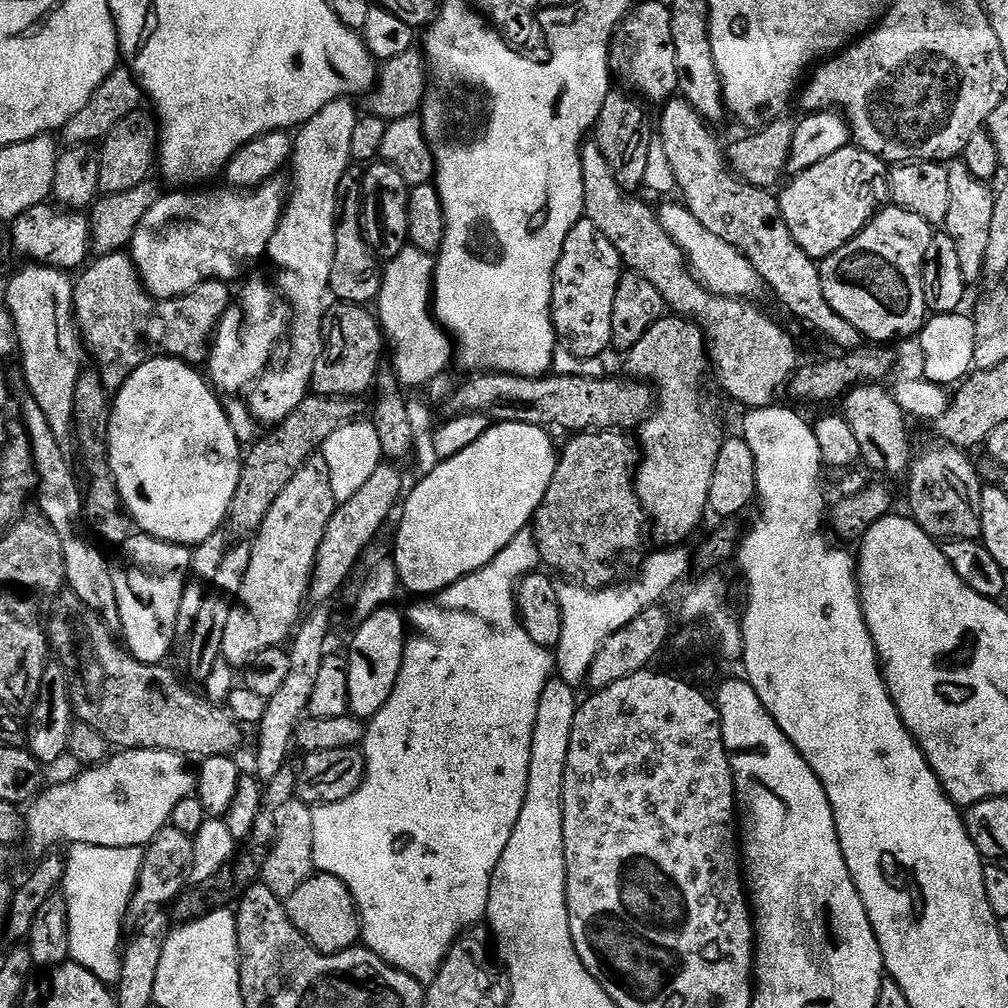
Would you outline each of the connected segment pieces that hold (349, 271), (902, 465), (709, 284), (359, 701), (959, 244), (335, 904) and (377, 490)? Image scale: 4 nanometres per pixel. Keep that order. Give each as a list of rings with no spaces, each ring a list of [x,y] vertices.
[[[349,170],[342,176],[338,186],[336,249],[334,250],[334,270],[330,270],[328,287],[337,301],[346,304],[371,305],[380,295],[381,261],[368,248],[364,240],[364,229],[360,227],[362,207],[362,180],[359,173]]]
[[[878,383],[859,384],[856,388],[851,388],[843,397],[842,414],[854,429],[854,438],[858,441],[863,467],[869,473],[877,472],[880,475],[877,477],[880,478],[900,475],[903,477],[914,459],[912,444],[908,441],[909,421],[898,406],[895,395],[889,389],[887,392],[884,387],[883,383]]]
[[[664,202],[661,203],[664,205],[659,205],[660,221],[666,234],[670,234],[670,238],[683,250],[684,258],[688,261],[688,266],[692,269],[692,276],[697,282],[703,288],[708,288],[719,296],[729,296],[735,300],[749,302],[755,301],[757,299],[755,296],[765,291],[764,280],[758,274],[758,270],[750,266],[748,259],[734,245],[730,242],[722,242],[722,238],[710,234],[710,230],[706,230],[702,222],[698,222],[698,218],[694,218],[694,214],[690,214],[690,210],[685,208],[683,203],[668,203],[672,202]]]
[[[385,606],[363,617],[348,644],[348,710],[365,722],[386,706],[400,677],[406,643],[406,616],[403,611]]]
[[[963,162],[949,163],[947,169],[950,180],[950,210],[946,210],[943,227],[954,242],[954,250],[958,250],[958,263],[965,285],[972,286],[972,283],[978,278],[981,279],[984,273],[990,217],[994,215],[996,193],[985,181],[974,178],[970,170],[966,170]]]
[[[325,872],[309,876],[286,901],[290,922],[309,942],[326,956],[357,947],[360,935],[360,911],[356,908],[350,890],[338,878]]]
[[[381,462],[366,484],[349,501],[341,503],[330,518],[326,534],[322,538],[322,546],[318,546],[316,565],[312,570],[310,600],[313,605],[327,605],[328,599],[347,582],[348,575],[355,570],[356,563],[360,560],[360,555],[371,546],[372,539],[387,522],[396,499],[398,504],[405,488],[404,480],[396,468],[399,467],[395,463]]]

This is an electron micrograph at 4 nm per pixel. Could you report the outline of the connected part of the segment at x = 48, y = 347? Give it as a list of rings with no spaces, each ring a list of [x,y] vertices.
[[[28,262],[23,265],[25,268],[17,270],[13,276],[7,277],[8,289],[6,290],[6,298],[3,303],[8,309],[8,313],[14,318],[14,326],[18,330],[18,340],[20,346],[18,349],[18,361],[20,360],[20,368],[24,371],[24,385],[23,387],[34,398],[34,402],[38,402],[38,410],[42,410],[42,414],[46,414],[46,422],[50,422],[50,430],[54,430],[54,438],[65,450],[71,449],[73,440],[74,444],[74,425],[76,422],[76,407],[74,406],[74,386],[78,382],[80,373],[82,371],[82,363],[80,364],[80,352],[82,353],[82,337],[79,327],[76,322],[76,307],[74,306],[74,284],[70,279],[68,281],[69,273],[58,268],[49,268],[46,264],[38,264],[35,262]]]

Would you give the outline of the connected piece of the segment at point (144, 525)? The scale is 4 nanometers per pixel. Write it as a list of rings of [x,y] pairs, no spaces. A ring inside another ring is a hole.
[[[158,356],[138,366],[124,385],[115,389],[106,445],[112,476],[135,527],[158,540],[185,546],[198,545],[225,527],[242,463],[240,440],[227,410],[220,405],[221,397],[196,372],[199,371],[193,365],[168,356]]]

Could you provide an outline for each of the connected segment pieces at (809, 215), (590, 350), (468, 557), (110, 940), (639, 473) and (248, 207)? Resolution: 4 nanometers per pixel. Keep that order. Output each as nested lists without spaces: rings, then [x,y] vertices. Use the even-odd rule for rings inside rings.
[[[849,146],[810,166],[810,170],[795,173],[792,181],[789,179],[783,185],[784,193],[779,193],[778,199],[784,221],[790,226],[794,242],[802,246],[807,256],[817,262],[824,261],[868,225],[878,211],[876,175],[885,168],[884,161],[874,154]]]
[[[586,218],[570,230],[562,246],[562,254],[552,275],[552,324],[556,327],[556,339],[580,360],[596,360],[604,351],[609,351],[612,343],[612,315],[614,314],[614,294],[622,275],[622,265],[618,250],[610,246],[610,238]]]
[[[493,423],[486,430],[486,434],[482,434],[482,438],[478,438],[478,442],[473,442],[471,446],[466,446],[466,450],[462,450],[462,454],[454,454],[454,458],[449,460],[441,460],[435,466],[433,472],[428,472],[416,485],[407,493],[406,499],[403,501],[404,513],[400,516],[400,525],[396,528],[396,556],[394,555],[394,563],[396,565],[396,578],[401,589],[404,588],[410,595],[416,596],[412,598],[427,598],[436,595],[437,592],[446,590],[450,586],[454,586],[454,582],[458,582],[462,578],[466,578],[470,574],[474,574],[478,570],[482,570],[482,566],[486,566],[496,556],[501,555],[512,544],[512,539],[523,530],[524,527],[533,523],[537,510],[544,503],[544,495],[550,486],[550,482],[554,478],[554,470],[558,463],[557,445],[552,445],[552,440],[547,431],[538,426],[526,426],[525,424],[497,424]]]
[[[73,844],[66,852],[62,895],[68,911],[68,954],[71,963],[86,966],[105,982],[115,981],[120,974],[120,919],[129,911],[129,894],[136,890],[143,861],[144,848]]]
[[[665,314],[661,320],[654,322],[654,326],[650,326],[650,330],[646,330],[646,334],[642,334],[642,338],[638,338],[638,342],[632,348],[629,348],[626,353],[628,359],[629,377],[635,378],[641,382],[651,382],[654,385],[655,395],[658,397],[658,407],[653,411],[652,415],[647,420],[639,425],[640,440],[638,439],[639,460],[634,473],[634,483],[636,493],[644,507],[644,515],[650,521],[650,532],[656,535],[657,545],[660,546],[680,546],[685,543],[684,539],[699,526],[704,520],[704,512],[709,511],[708,507],[708,491],[710,490],[710,478],[714,478],[714,462],[718,462],[718,450],[724,445],[726,432],[720,429],[720,424],[716,421],[716,416],[712,412],[707,412],[704,409],[704,396],[700,393],[700,383],[704,380],[704,371],[707,373],[710,368],[710,361],[706,355],[706,341],[704,331],[700,329],[699,324],[695,320],[686,320],[682,316],[675,314]]]
[[[280,178],[266,180],[258,187],[251,190],[233,190],[231,187],[223,186],[224,188],[216,188],[213,192],[196,192],[200,190],[172,190],[172,193],[161,195],[160,201],[154,206],[150,206],[150,210],[146,214],[146,218],[142,218],[142,222],[138,226],[138,230],[134,234],[130,245],[130,255],[133,262],[136,264],[136,271],[139,272],[141,280],[144,282],[144,287],[154,296],[167,298],[169,296],[184,296],[188,292],[192,292],[202,282],[207,280],[223,280],[232,282],[232,279],[240,272],[240,267],[243,264],[248,264],[251,260],[256,260],[259,256],[263,257],[268,250],[270,238],[274,238],[274,234],[280,225],[280,219],[284,213],[284,206],[288,203],[290,188],[287,183],[284,184]]]

